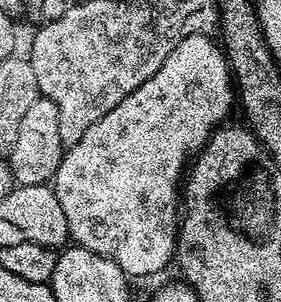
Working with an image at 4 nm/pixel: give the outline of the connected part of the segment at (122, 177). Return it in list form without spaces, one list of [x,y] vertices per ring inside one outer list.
[[[210,35],[184,37],[184,41],[180,41],[180,45],[176,45],[176,49],[172,49],[172,53],[168,53],[164,65],[160,65],[160,69],[156,73],[152,73],[152,77],[148,77],[148,81],[144,81],[144,85],[140,85],[140,89],[128,93],[128,97],[124,97],[124,101],[120,101],[120,105],[116,105],[116,109],[112,109],[112,113],[104,113],[104,117],[100,117],[100,121],[96,121],[96,125],[92,125],[92,129],[88,129],[88,133],[84,133],[84,137],[80,137],[80,141],[76,141],[76,145],[65,148],[60,161],[60,169],[52,180],[53,191],[57,200],[60,201],[61,208],[64,209],[65,220],[70,230],[69,238],[77,246],[92,249],[92,253],[100,253],[104,257],[116,261],[116,265],[120,265],[120,269],[127,277],[158,275],[166,266],[171,266],[178,238],[180,180],[183,178],[184,168],[187,166],[188,160],[206,146],[210,136],[229,120],[226,118],[229,117],[230,110],[233,107],[235,110],[236,87],[232,82],[230,65],[226,61],[221,46],[215,40],[213,43],[212,40]]]

